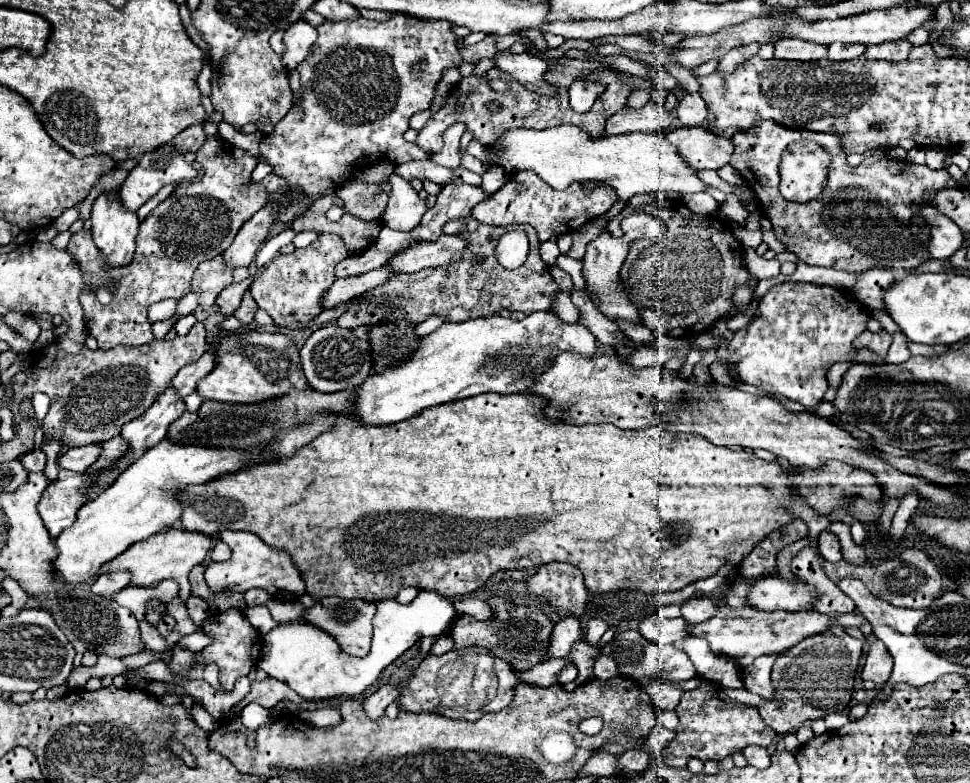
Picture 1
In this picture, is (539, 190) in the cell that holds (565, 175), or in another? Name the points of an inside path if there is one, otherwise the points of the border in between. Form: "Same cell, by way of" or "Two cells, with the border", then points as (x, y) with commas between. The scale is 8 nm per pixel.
Two cells, with the border (508, 176), (521, 171), (531, 171), (531, 173), (537, 174), (544, 182), (547, 182), (554, 190), (559, 191), (565, 190), (574, 182), (583, 183)

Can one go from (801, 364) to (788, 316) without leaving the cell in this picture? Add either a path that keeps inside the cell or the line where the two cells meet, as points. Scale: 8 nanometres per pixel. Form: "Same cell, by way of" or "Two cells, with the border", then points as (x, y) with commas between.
Same cell, by way of (808, 357)

